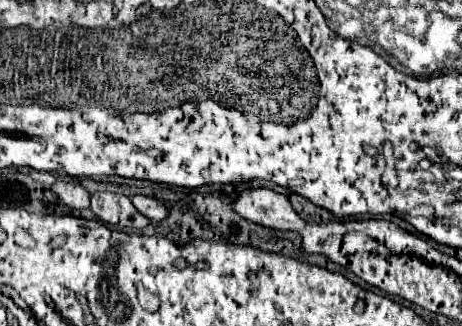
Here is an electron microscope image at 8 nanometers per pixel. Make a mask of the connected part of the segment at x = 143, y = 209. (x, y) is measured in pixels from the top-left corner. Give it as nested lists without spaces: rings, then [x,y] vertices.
[[[134,195],[132,197],[132,203],[134,207],[150,219],[150,223],[158,223],[158,221],[164,221],[168,217],[168,209],[164,207],[164,203],[160,203],[158,199],[154,197],[144,197],[144,195]]]

